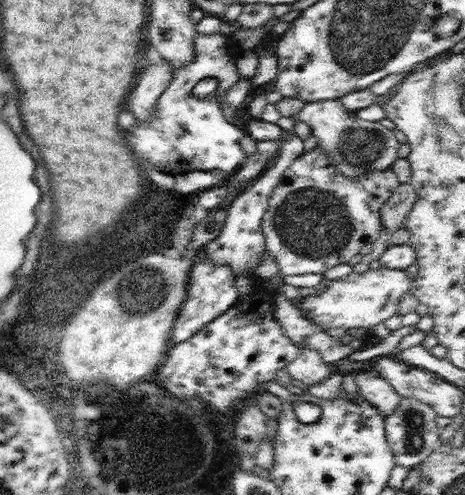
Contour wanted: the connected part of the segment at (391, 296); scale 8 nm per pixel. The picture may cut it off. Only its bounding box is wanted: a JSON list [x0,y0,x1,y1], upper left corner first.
[295,270,411,332]

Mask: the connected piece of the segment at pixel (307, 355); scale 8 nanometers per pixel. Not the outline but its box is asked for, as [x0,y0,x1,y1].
[285,344,333,386]

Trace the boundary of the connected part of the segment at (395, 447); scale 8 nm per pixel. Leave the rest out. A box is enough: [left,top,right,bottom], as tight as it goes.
[385,396,441,468]

